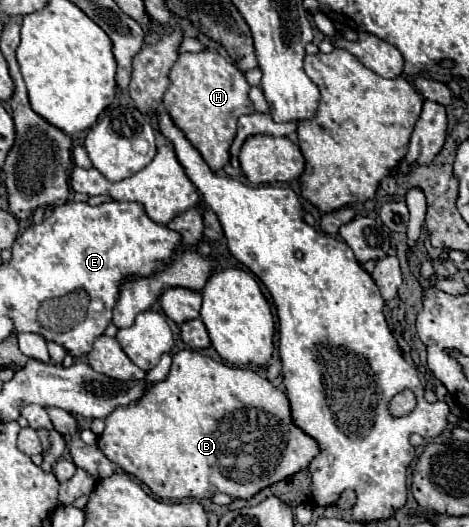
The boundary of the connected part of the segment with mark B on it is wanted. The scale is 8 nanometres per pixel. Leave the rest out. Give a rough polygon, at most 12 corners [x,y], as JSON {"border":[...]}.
{"border":[[190,348],[98,448],[162,500],[250,500],[318,442]]}

